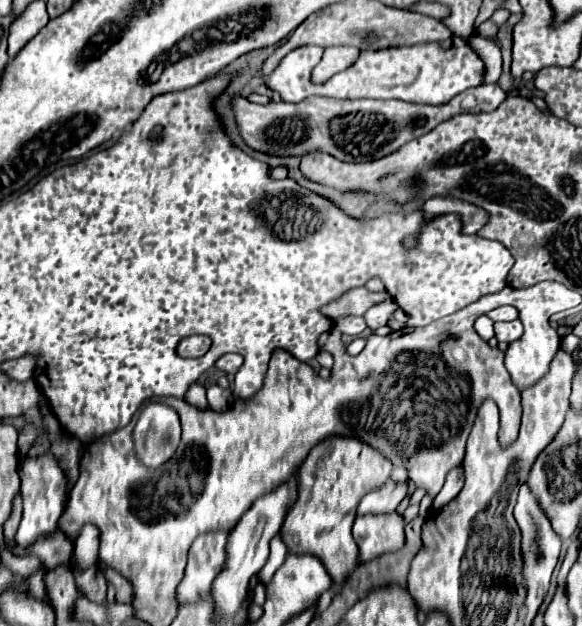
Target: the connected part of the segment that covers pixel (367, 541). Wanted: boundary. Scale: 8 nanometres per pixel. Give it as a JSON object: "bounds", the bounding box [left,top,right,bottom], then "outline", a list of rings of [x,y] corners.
{"bounds":[354,513,404,565],"outline":[[[398,513],[360,515],[354,523],[354,539],[360,549],[360,565],[400,551],[404,547],[404,519]]]}

